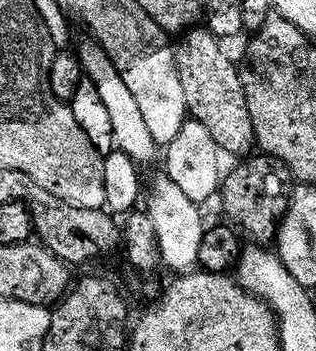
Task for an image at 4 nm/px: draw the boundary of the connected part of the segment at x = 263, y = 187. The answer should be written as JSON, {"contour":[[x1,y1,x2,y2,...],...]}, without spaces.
{"contour":[[251,154,240,159,231,173,224,175,217,200,223,203,223,212,228,221,240,233,252,236,255,242,274,241,279,230,279,222,287,209,287,198,293,187,292,174,285,165,274,156]]}

